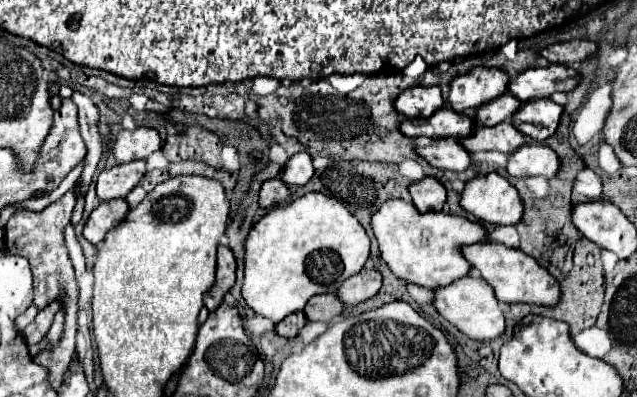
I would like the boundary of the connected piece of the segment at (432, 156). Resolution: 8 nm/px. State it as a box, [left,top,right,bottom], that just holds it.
[418,139,474,171]

